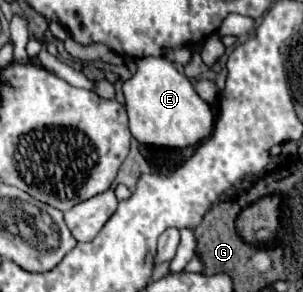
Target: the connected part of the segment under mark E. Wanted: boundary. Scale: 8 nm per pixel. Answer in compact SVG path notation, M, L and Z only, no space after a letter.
M144 57L136 59L136 65L138 71L122 85L122 91L130 117L130 133L138 143L184 149L210 137L214 129L212 105L194 91L190 81L178 73L172 61L166 57Z

